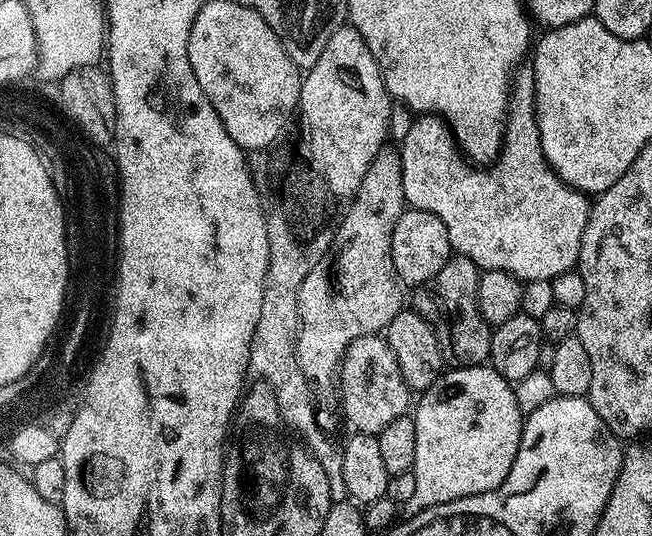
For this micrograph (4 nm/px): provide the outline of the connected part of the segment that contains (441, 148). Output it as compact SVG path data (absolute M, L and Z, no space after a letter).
M531 66L521 67L515 73L514 83L510 88L510 116L513 121L516 119L516 124L507 125L508 137L498 161L491 170L473 170L469 167L454 147L454 138L448 126L436 116L413 119L416 121L409 126L404 141L398 144L402 162L402 190L407 207L434 214L434 218L438 218L438 222L446 226L446 234L450 234L453 249L459 255L470 258L470 262L474 262L477 268L506 270L525 282L551 281L558 274L571 272L577 267L582 234L586 230L590 211L589 197L578 189L571 188L549 166L544 156L540 131L537 128L535 98L534 70Z

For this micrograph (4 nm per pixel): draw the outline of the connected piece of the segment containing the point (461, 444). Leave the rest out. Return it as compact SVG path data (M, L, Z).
M490 366L475 368L453 367L445 371L430 387L423 389L424 396L414 408L416 433L418 439L414 445L414 498L412 504L417 509L438 506L454 502L458 498L470 498L478 494L492 492L510 474L518 446L522 442L525 413L520 413L520 404L516 401L513 385L502 374Z

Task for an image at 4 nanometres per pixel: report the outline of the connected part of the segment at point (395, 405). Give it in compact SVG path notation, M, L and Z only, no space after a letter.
M383 335L354 338L344 355L338 382L342 395L343 419L345 416L349 426L356 432L374 436L386 430L390 422L409 415L413 393L402 376L394 350Z

